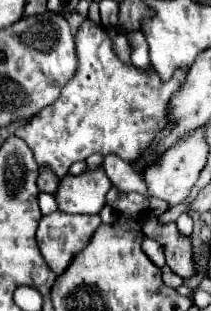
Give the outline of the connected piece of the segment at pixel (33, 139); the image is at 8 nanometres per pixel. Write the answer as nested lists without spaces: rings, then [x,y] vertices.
[[[88,18],[76,34],[76,56],[76,74],[62,88],[60,98],[16,128],[16,136],[32,148],[36,162],[48,164],[60,178],[74,162],[96,152],[104,156],[114,152],[134,162],[166,122],[168,102],[188,74],[188,70],[176,70],[168,82],[160,82],[154,70],[142,72],[132,64],[122,64],[112,50],[110,36]]]

